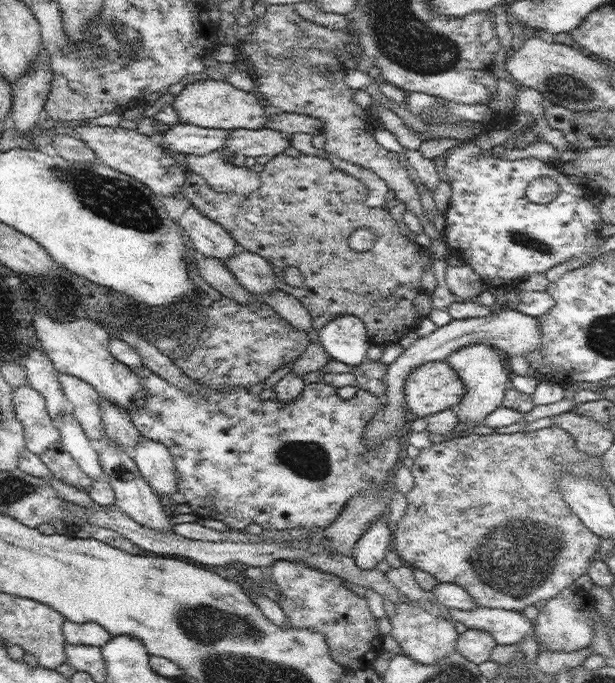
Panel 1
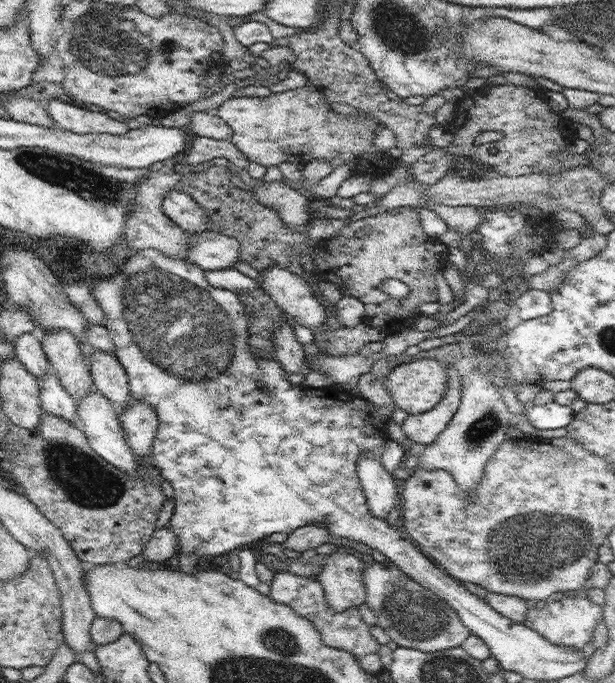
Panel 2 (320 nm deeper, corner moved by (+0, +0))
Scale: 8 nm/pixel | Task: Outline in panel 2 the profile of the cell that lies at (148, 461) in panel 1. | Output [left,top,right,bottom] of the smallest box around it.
[118,401,159,460]

